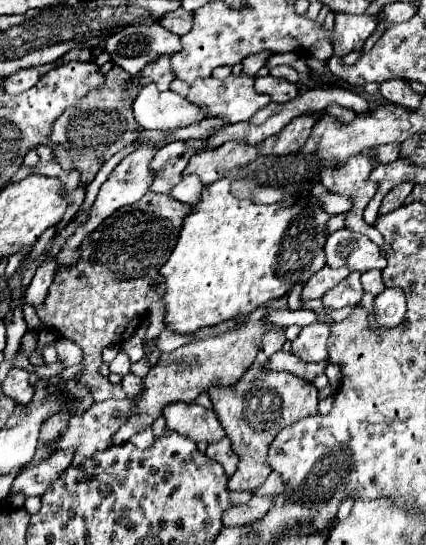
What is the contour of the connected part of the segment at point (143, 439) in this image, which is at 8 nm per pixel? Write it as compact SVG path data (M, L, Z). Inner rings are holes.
M145 429L143 433L135 433L135 437L131 437L131 443L141 447L141 449L147 449L153 443L153 431Z

